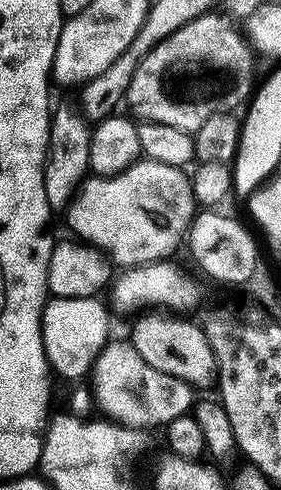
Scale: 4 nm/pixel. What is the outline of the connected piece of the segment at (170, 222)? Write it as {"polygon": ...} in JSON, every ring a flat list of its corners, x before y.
{"polygon":[[139,158,126,171,109,177,90,177,83,182,73,203,65,212,64,218,81,240,91,242,108,253,109,258,119,268,125,269,142,264,155,263,158,260,169,260,178,246,183,246,190,230,190,222,196,214,194,184,191,176,180,167,164,165,160,161]]}

